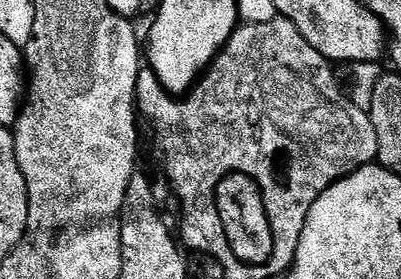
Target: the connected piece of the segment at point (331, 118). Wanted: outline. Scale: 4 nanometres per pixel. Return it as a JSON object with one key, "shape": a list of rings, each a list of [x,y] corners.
{"shape":[[[280,18],[238,26],[197,83],[180,98],[165,91],[152,68],[142,67],[137,79],[137,110],[153,123],[157,148],[161,151],[165,172],[170,176],[172,195],[181,203],[179,240],[190,253],[202,252],[214,261],[229,256],[231,246],[227,234],[223,234],[223,222],[217,209],[217,187],[230,172],[250,176],[261,187],[266,201],[270,202],[275,196],[279,198],[281,216],[273,216],[273,220],[281,220],[281,252],[277,252],[277,260],[289,260],[293,232],[303,234],[301,220],[307,222],[307,214],[319,194],[335,181],[376,161],[375,126],[371,126],[368,111],[360,109],[346,93],[345,96],[341,93],[333,68],[330,60],[319,54],[290,20]]]}

